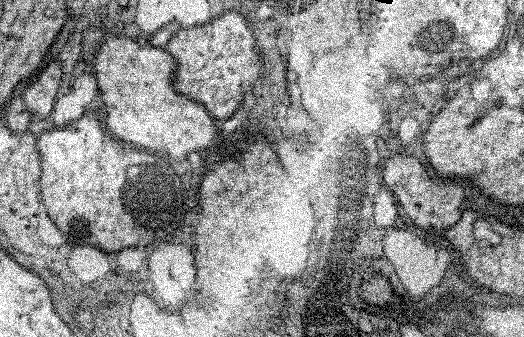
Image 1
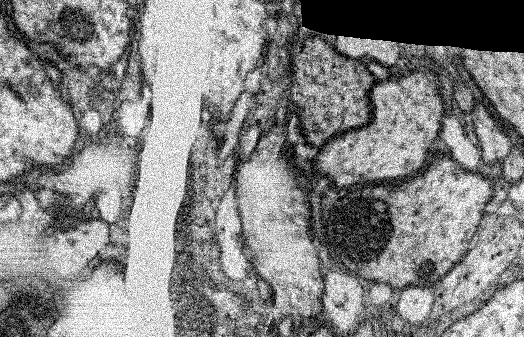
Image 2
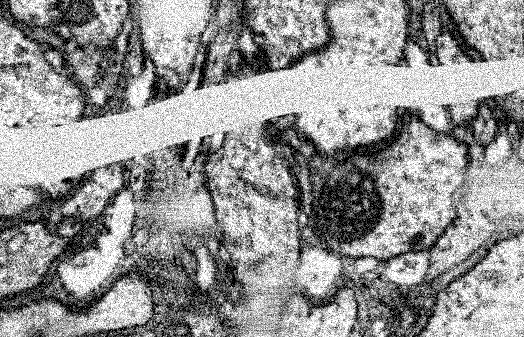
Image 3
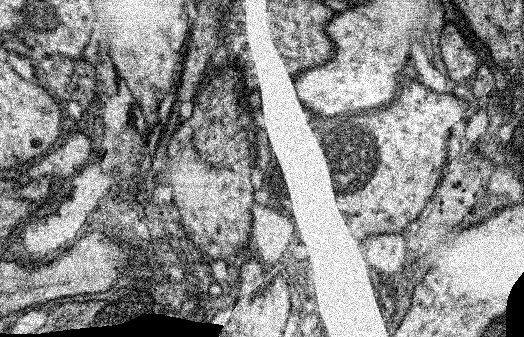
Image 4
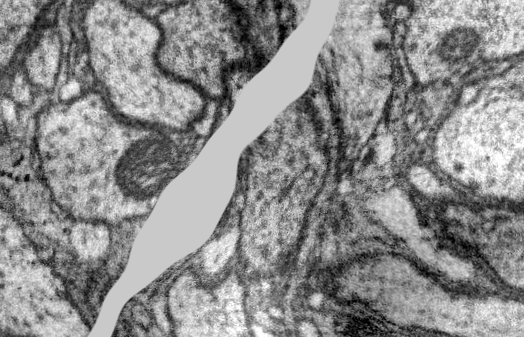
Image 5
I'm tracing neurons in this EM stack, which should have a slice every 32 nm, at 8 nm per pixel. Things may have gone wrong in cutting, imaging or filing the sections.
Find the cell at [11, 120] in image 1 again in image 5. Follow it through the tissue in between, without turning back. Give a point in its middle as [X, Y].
[21, 91]

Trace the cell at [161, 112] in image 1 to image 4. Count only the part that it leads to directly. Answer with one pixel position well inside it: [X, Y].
[372, 38]

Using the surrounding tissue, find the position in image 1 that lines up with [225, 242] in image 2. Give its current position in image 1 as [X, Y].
[299, 235]

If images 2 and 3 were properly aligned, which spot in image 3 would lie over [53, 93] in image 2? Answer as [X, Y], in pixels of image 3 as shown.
[56, 74]

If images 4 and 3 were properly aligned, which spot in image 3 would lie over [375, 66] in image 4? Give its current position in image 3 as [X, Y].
[372, 58]

